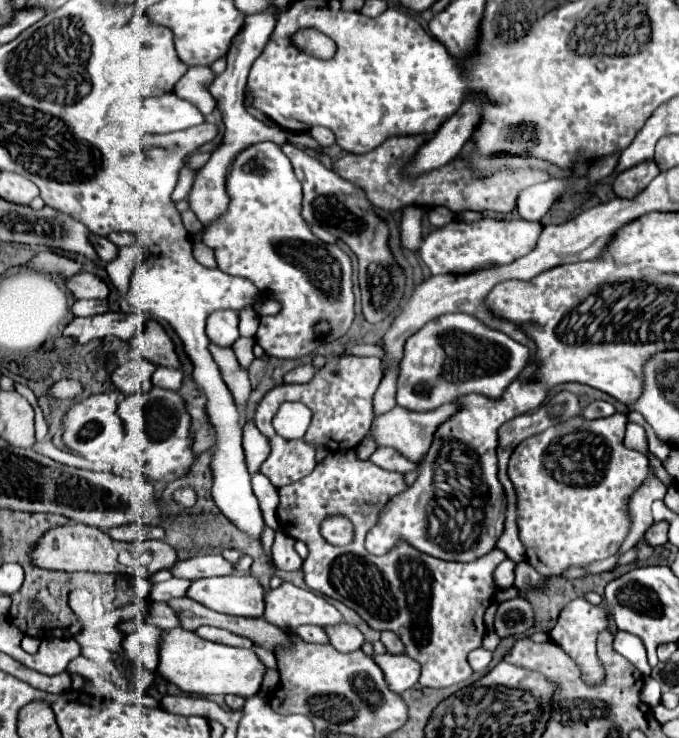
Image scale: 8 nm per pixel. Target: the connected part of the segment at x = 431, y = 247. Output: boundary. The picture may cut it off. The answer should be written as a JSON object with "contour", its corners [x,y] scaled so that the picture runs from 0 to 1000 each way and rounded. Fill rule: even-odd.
{"contour":[[[595,282],[589,309],[595,336],[616,339],[636,371],[686,371],[713,358],[751,358],[775,347],[786,336],[798,304],[766,295],[714,294],[698,302],[675,298],[654,309],[636,312],[627,322],[619,322],[619,293],[610,293],[610,282]]]}

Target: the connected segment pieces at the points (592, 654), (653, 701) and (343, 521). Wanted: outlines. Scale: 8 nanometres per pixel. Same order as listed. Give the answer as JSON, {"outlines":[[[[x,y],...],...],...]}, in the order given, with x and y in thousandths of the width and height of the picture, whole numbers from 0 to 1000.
{"outlines":[[[[851,809],[829,824],[816,854],[810,856],[813,867],[819,873],[828,870],[828,881],[857,905],[857,916],[866,927],[881,927],[890,919],[887,900],[878,889],[878,864],[892,851],[895,851],[895,829],[882,820],[873,820],[862,810]]],[[[951,919],[948,932],[943,938],[943,946],[954,954],[954,957],[969,957],[972,954],[972,927],[963,919]]],[[[505,699],[479,703],[471,713],[471,721],[492,740],[510,740],[510,737],[515,737],[521,728],[517,707]]]]}

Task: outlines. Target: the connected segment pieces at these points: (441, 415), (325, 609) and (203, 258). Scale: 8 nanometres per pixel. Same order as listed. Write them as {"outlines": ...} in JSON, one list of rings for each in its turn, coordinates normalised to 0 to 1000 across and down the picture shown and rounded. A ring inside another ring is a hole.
{"outlines":[[[[655,547],[636,558],[604,558],[598,553],[583,550],[574,558],[554,564],[539,593],[548,593],[554,599],[554,604],[574,604],[574,607],[586,610],[592,618],[598,618],[601,623],[607,623],[610,629],[619,629],[633,607],[633,596],[639,593],[645,575],[654,575],[658,568],[675,558],[675,553],[677,553],[677,547]]],[[[418,789],[412,797],[392,805],[389,837],[424,856],[442,846],[483,848],[483,829],[498,827],[480,810],[465,808],[459,799],[439,797],[427,789]]],[[[286,331],[286,350],[292,355],[297,355],[303,363],[318,363],[315,341],[306,333],[300,333],[300,331]]]]}

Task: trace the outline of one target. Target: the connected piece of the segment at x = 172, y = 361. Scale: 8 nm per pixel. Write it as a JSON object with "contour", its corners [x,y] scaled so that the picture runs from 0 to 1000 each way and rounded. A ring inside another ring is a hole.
{"contour":[[[221,434],[215,436],[212,447],[191,463],[194,472],[203,474],[203,480],[230,496],[247,496],[247,499],[265,499],[265,485],[259,480],[253,458],[244,453],[244,447],[236,442],[236,436]]]}

